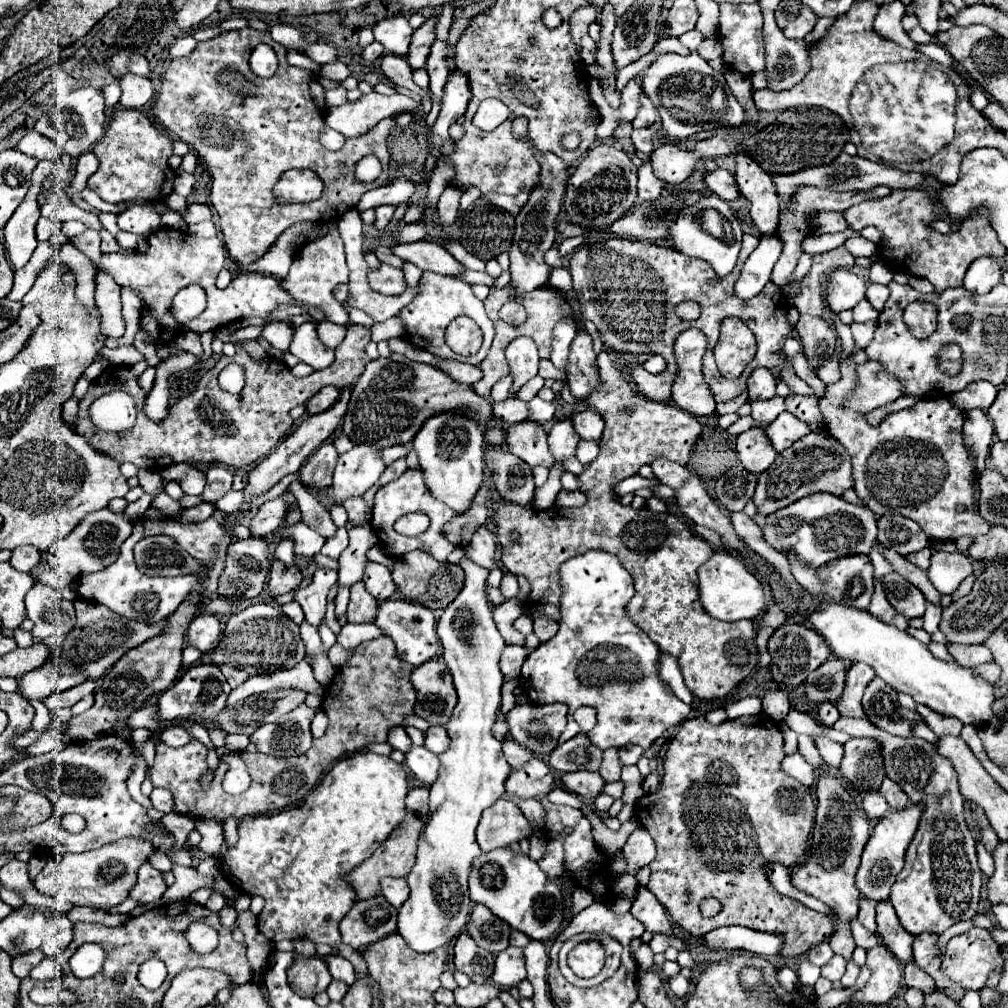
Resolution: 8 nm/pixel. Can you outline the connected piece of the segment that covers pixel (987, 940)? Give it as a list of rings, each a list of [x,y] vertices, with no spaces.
[[[972,927],[970,931],[956,935],[948,941],[948,949],[942,961],[942,971],[956,983],[962,983],[968,989],[982,989],[990,971],[1004,967],[1004,959],[1000,955],[1000,945],[992,939],[990,931],[980,929],[980,927]]]

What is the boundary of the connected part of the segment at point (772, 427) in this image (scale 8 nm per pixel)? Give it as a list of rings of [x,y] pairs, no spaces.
[[[784,411],[770,425],[764,427],[764,433],[772,441],[776,453],[782,453],[790,445],[794,445],[798,439],[808,435],[810,427],[806,423],[802,423],[800,419],[796,419],[792,413]]]

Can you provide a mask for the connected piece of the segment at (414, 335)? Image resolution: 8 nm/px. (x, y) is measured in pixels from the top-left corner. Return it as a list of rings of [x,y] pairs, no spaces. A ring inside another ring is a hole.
[[[426,271],[426,273],[422,273],[422,279],[420,279],[416,291],[418,291],[418,293],[416,293],[416,297],[412,299],[412,303],[406,305],[406,307],[400,311],[400,315],[398,315],[398,317],[402,319],[402,323],[404,323],[404,327],[406,327],[406,339],[408,339],[412,345],[416,345],[416,347],[420,347],[420,349],[424,349],[424,351],[428,351],[428,353],[440,357],[440,359],[454,359],[454,361],[472,363],[472,365],[482,363],[482,359],[488,355],[490,345],[492,345],[492,339],[494,339],[494,325],[492,325],[492,321],[488,319],[482,301],[476,299],[476,295],[472,293],[472,287],[470,287],[466,281],[462,281],[462,279],[446,277],[446,275],[438,275],[438,273]],[[460,315],[466,315],[466,317],[474,319],[476,325],[478,325],[478,327],[482,329],[482,333],[484,333],[482,349],[480,349],[476,355],[472,355],[472,357],[456,355],[456,353],[446,345],[446,341],[444,341],[446,327],[448,327],[456,317],[460,317]]]

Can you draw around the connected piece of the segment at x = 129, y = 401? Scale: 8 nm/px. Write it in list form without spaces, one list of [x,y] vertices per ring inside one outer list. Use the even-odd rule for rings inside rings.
[[[112,391],[90,405],[90,421],[102,431],[126,431],[136,421],[134,399],[124,391]]]

